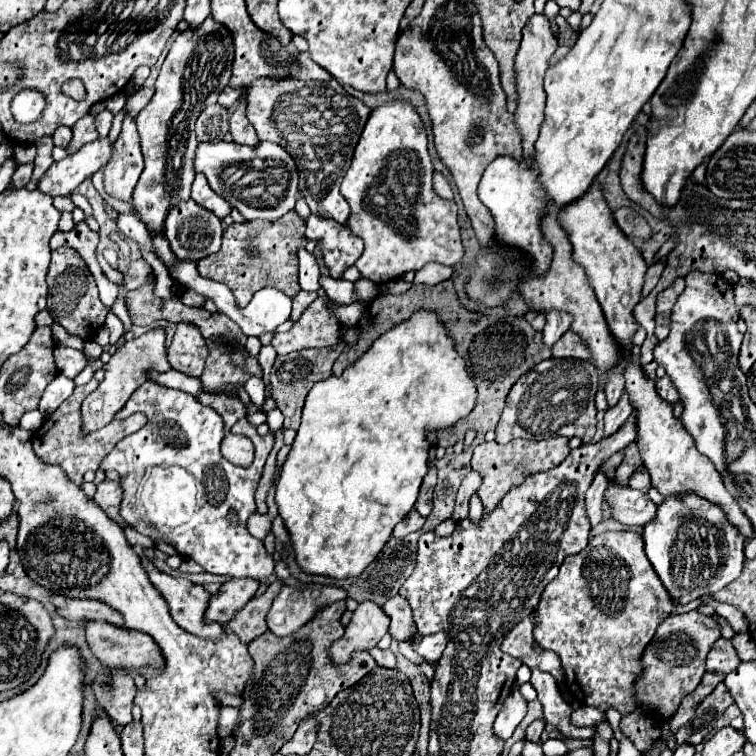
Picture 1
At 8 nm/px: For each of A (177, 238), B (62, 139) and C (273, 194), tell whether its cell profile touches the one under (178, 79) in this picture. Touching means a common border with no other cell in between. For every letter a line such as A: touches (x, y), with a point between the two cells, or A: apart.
A: touches (169, 210)
B: apart
C: touches (193, 158)

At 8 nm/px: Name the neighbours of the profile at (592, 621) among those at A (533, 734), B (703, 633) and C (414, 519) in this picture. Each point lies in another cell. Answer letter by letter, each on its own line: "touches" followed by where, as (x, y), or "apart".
A: apart
B: touches (641, 658)
C: apart

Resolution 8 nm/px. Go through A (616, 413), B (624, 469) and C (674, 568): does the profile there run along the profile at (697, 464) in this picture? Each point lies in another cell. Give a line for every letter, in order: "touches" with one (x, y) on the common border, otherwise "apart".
A: touches (630, 401)
B: touches (639, 453)
C: touches (715, 505)

